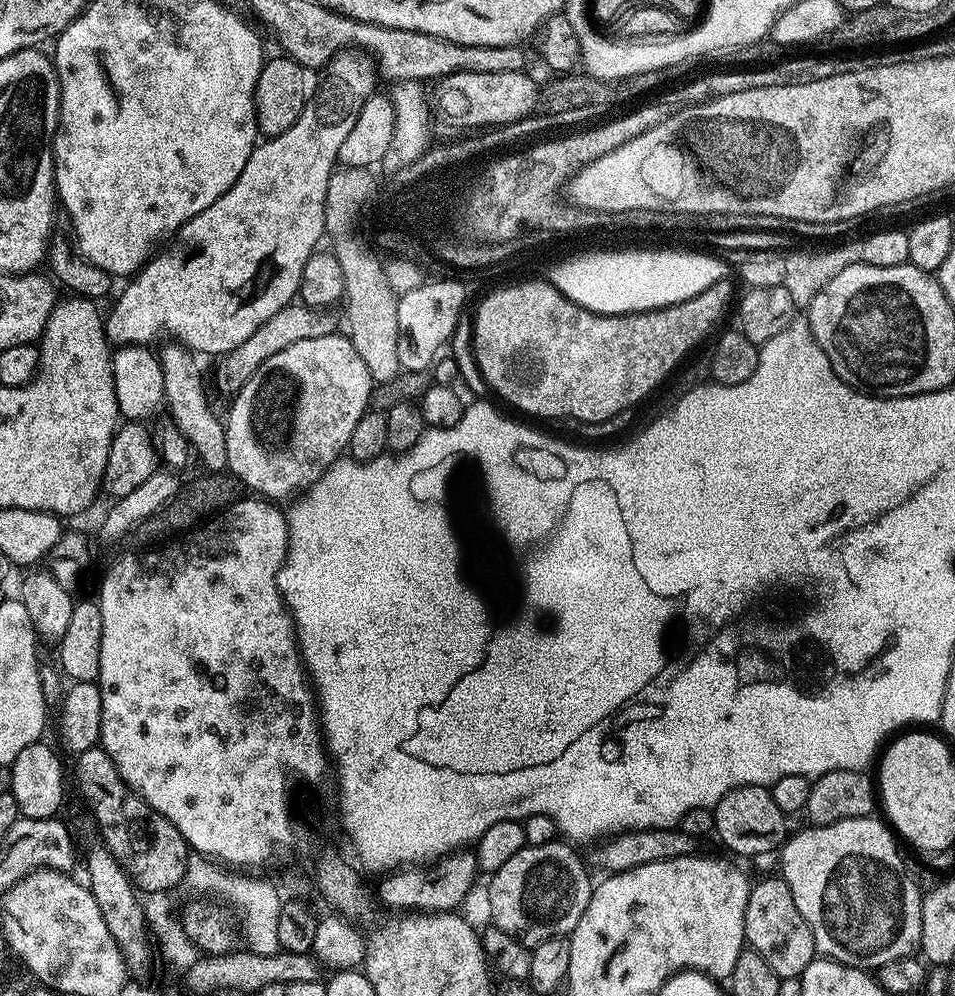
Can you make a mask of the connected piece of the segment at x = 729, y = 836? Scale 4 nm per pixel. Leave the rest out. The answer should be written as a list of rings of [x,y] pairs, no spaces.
[[[742,786],[730,790],[717,802],[714,815],[715,835],[720,835],[721,842],[740,856],[764,856],[772,851],[775,853],[783,845],[789,831],[788,824],[784,821],[787,820],[786,813],[778,810],[771,791],[762,786]]]

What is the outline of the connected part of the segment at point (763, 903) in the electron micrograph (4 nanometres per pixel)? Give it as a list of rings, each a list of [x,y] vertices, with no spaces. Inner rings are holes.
[[[776,874],[757,884],[755,881],[749,887],[744,938],[747,947],[766,958],[766,966],[770,966],[770,970],[774,970],[774,974],[778,974],[781,980],[801,976],[806,966],[810,966],[810,962],[818,956],[814,934],[806,918],[802,918],[798,911],[794,894],[790,894],[790,886]]]

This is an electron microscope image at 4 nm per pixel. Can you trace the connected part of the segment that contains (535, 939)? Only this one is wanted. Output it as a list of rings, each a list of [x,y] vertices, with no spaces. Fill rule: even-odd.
[[[568,842],[560,843],[546,846],[528,844],[518,850],[510,862],[491,873],[489,880],[492,881],[488,884],[491,923],[521,944],[534,946],[546,938],[567,937],[574,926],[578,926],[578,918],[586,914],[594,880],[588,877],[589,869],[582,856],[572,849],[575,847]]]

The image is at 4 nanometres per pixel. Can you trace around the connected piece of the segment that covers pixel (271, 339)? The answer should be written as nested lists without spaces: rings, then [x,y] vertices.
[[[293,302],[287,304],[282,310],[278,310],[278,314],[274,314],[274,318],[262,322],[262,326],[258,326],[258,330],[254,330],[254,334],[250,334],[250,338],[246,338],[246,342],[242,342],[242,346],[219,357],[217,364],[220,365],[216,368],[217,390],[225,398],[231,398],[242,390],[242,386],[246,386],[246,382],[250,382],[250,378],[256,373],[258,366],[262,366],[262,362],[266,362],[266,358],[274,358],[274,354],[286,350],[286,346],[294,346],[294,342],[306,342],[306,338],[333,335],[334,328],[324,316],[327,315],[323,311],[308,308],[303,302]]]

